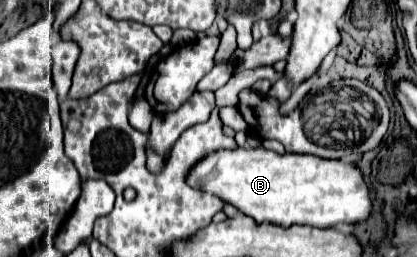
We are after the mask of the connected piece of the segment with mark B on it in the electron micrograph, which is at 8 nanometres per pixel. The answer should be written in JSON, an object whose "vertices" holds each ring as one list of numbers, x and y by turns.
{"vertices":[[239,147,233,151,215,151,191,169,189,185,221,197,225,203,235,205,239,211,253,217,257,223,267,221,283,227,289,225,335,227,337,223,355,225,367,221,373,215,373,201,369,199,369,187,365,183,363,171,355,163,341,159,321,159,315,155,297,155,297,153,279,155,263,147,257,149]]}

